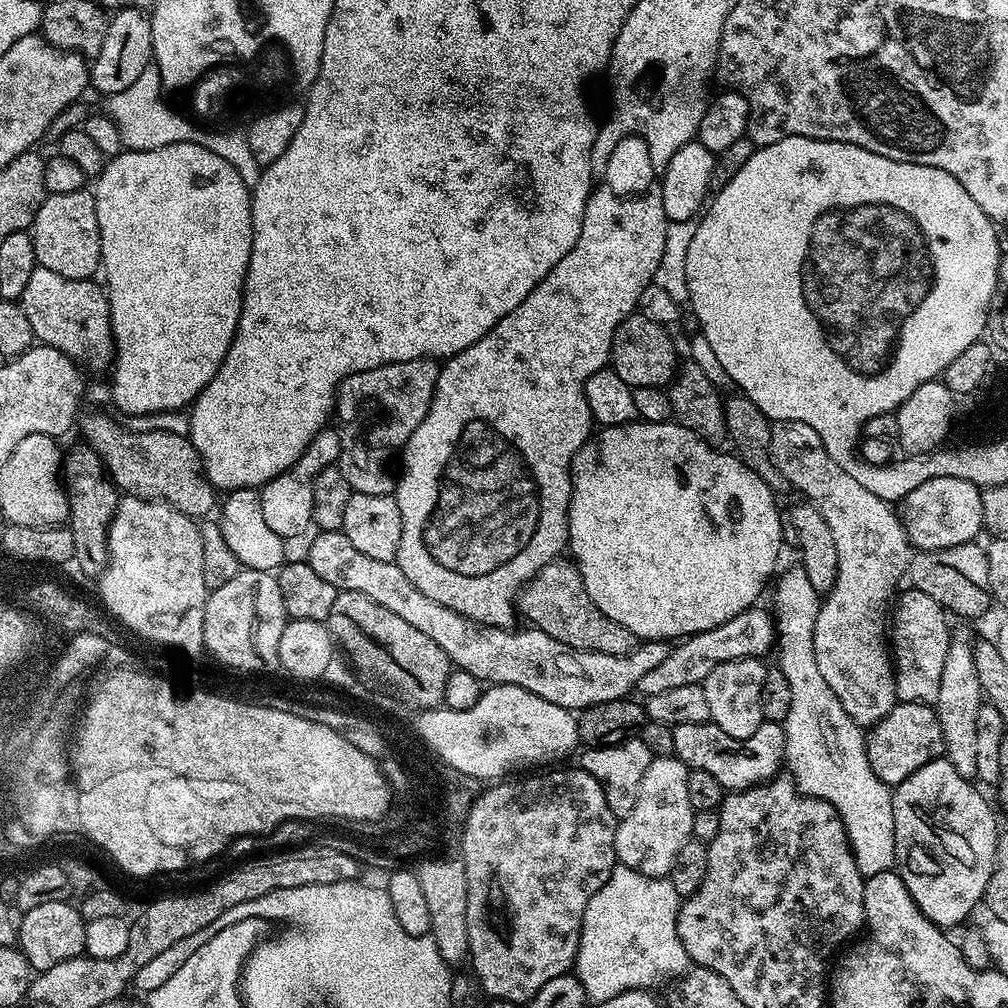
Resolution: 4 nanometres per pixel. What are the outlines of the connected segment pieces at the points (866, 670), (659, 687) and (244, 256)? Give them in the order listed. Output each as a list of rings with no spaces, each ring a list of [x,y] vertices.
[[[778,420],[772,424],[770,430],[770,454],[772,455],[772,465],[782,473],[783,476],[791,482],[793,489],[798,493],[801,492],[803,499],[814,505],[822,514],[822,518],[826,518],[826,526],[830,526],[830,530],[834,534],[834,546],[838,546],[838,578],[836,585],[832,591],[823,597],[820,613],[818,614],[818,622],[814,626],[814,648],[816,657],[818,658],[818,668],[822,670],[822,676],[826,678],[826,682],[836,697],[842,702],[842,706],[854,718],[854,722],[861,726],[871,726],[876,724],[896,705],[896,673],[894,671],[894,661],[890,655],[890,640],[886,635],[886,617],[890,612],[890,605],[894,600],[894,593],[897,591],[896,583],[899,582],[900,576],[905,575],[910,559],[910,545],[908,543],[908,535],[904,529],[903,519],[899,515],[892,513],[892,508],[883,500],[883,495],[875,496],[862,481],[856,476],[851,476],[847,472],[844,464],[834,462],[834,458],[830,458],[830,454],[826,450],[826,446],[822,442],[822,438],[818,438],[818,434],[810,426],[806,426],[806,422],[794,422],[793,420]]]
[[[761,606],[747,608],[742,614],[714,626],[714,630],[699,632],[693,636],[681,639],[666,654],[666,659],[654,670],[647,672],[640,680],[639,691],[644,691],[645,697],[660,694],[662,690],[670,690],[674,686],[690,686],[703,684],[710,670],[722,662],[731,660],[754,660],[767,657],[767,652],[774,648],[777,639],[776,625],[771,611]]]
[[[178,142],[154,150],[134,152],[125,150],[105,163],[103,172],[95,181],[94,195],[100,227],[100,262],[103,275],[108,275],[106,295],[112,315],[112,339],[114,341],[114,369],[116,385],[112,388],[112,400],[124,412],[140,416],[143,412],[175,412],[184,410],[196,399],[196,395],[212,381],[220,369],[224,356],[232,345],[240,310],[244,307],[244,279],[248,277],[248,263],[252,253],[252,194],[250,186],[242,182],[238,170],[226,158],[214,154],[201,144]]]

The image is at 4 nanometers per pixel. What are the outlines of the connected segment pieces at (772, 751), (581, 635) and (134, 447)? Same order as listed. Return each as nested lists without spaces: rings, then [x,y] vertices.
[[[686,722],[675,725],[675,755],[687,764],[689,769],[706,770],[706,774],[714,774],[718,782],[726,790],[743,790],[761,782],[767,782],[781,771],[785,763],[784,726],[780,722],[765,722],[750,738],[735,740],[716,724],[711,722]]]
[[[557,558],[520,589],[518,597],[518,612],[524,616],[529,625],[542,629],[550,638],[562,642],[571,648],[581,648],[587,652],[598,654],[614,654],[615,656],[631,656],[635,650],[638,638],[622,622],[614,622],[590,598],[586,586],[582,582],[582,574],[575,563],[568,558]]]
[[[100,412],[80,416],[78,428],[79,424],[84,435],[83,443],[97,452],[109,480],[121,493],[143,500],[159,500],[193,518],[213,515],[218,504],[218,492],[202,474],[200,456],[187,435],[163,432],[154,427],[149,427],[148,432],[135,432],[132,428],[123,428],[118,421]]]

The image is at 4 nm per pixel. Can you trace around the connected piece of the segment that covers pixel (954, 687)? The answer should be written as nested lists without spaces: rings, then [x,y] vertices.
[[[951,633],[946,650],[946,666],[942,666],[942,682],[938,686],[938,698],[934,707],[938,722],[944,734],[946,758],[962,774],[962,778],[972,780],[978,777],[978,710],[982,703],[982,693],[978,680],[978,670],[974,670],[973,645],[962,633]]]

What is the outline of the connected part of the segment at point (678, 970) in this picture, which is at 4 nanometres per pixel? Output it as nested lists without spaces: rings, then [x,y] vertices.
[[[618,866],[610,878],[590,898],[582,918],[580,945],[576,951],[574,974],[580,979],[585,997],[593,1000],[593,1005],[600,1005],[618,994],[631,988],[644,988],[651,980],[660,980],[663,976],[679,978],[688,971],[690,961],[688,952],[682,946],[676,929],[676,914],[680,911],[682,898],[674,890],[671,879],[647,876],[637,868]]]

